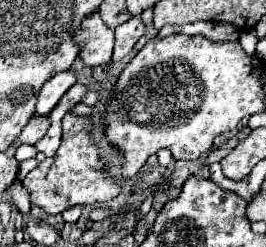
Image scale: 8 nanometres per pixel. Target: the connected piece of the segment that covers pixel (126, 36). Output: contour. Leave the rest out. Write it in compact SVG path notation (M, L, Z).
M132 16L128 22L120 24L114 32L116 32L116 42L114 42L112 60L122 60L126 54L130 54L132 46L144 34L144 24L140 22L140 16Z

